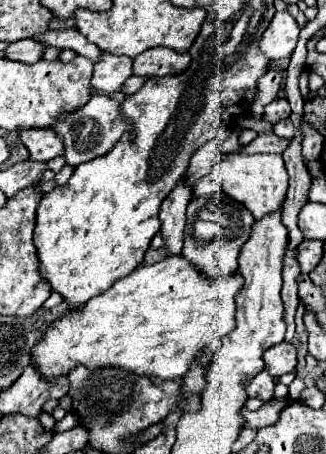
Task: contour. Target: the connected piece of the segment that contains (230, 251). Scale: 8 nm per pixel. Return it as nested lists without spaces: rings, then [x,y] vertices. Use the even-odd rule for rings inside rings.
[[[214,192],[214,194],[208,194],[208,196],[198,196],[198,198],[194,198],[188,204],[188,212],[186,212],[186,238],[184,238],[182,256],[188,258],[190,262],[194,262],[194,266],[198,270],[202,270],[204,274],[208,274],[212,278],[230,276],[230,272],[238,270],[238,250],[244,246],[246,238],[250,236],[252,222],[254,222],[254,216],[240,202],[234,202],[226,192]],[[196,220],[218,220],[218,226],[224,226],[224,232],[218,232],[208,244],[198,242],[192,236]]]

